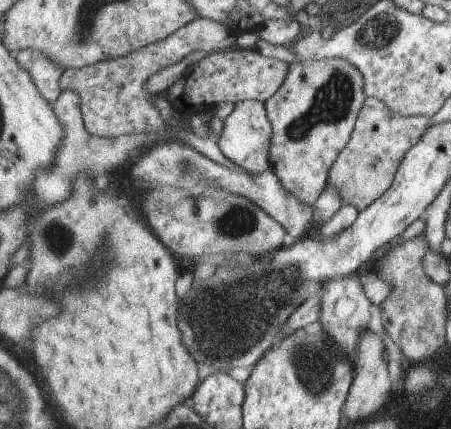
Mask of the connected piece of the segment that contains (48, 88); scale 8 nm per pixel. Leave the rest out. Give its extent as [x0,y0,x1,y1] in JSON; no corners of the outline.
[17,52,65,106]

